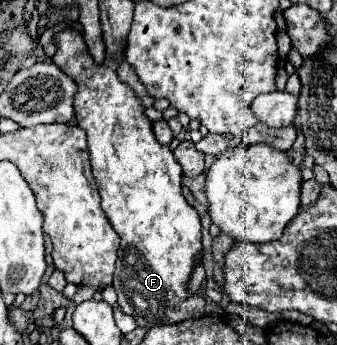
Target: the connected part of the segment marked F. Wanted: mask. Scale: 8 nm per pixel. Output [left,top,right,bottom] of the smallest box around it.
[51,28,205,328]

